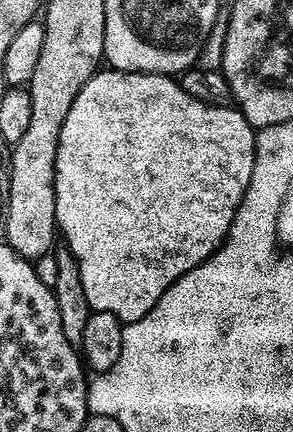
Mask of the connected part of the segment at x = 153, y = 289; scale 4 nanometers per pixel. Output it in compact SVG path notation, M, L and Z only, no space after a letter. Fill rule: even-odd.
M99 69L88 83L77 93L76 99L69 109L68 116L65 117L64 125L61 127L60 140L57 141L56 165L55 165L55 199L56 199L56 217L55 226L58 234L61 236L62 242L71 250L73 257L79 266L81 273L81 285L85 285L85 297L89 297L89 305L92 311L104 311L105 313L113 313L117 316L120 323L126 325L137 321L141 317L145 317L145 313L149 313L149 309L153 309L153 305L157 305L157 301L161 301L161 293L165 293L165 289L169 289L169 285L173 285L173 281L177 281L185 273L189 273L189 269L193 269L197 265L201 265L206 261L214 251L218 251L219 244L227 238L229 229L233 225L233 217L237 213L237 209L241 205L241 197L245 197L245 189L249 189L249 177L253 177L253 157L255 156L255 136L256 128L245 116L234 106L214 107L200 99L189 97L189 93L185 93L182 82L176 81L169 75L150 75L144 71L116 71L114 69Z

